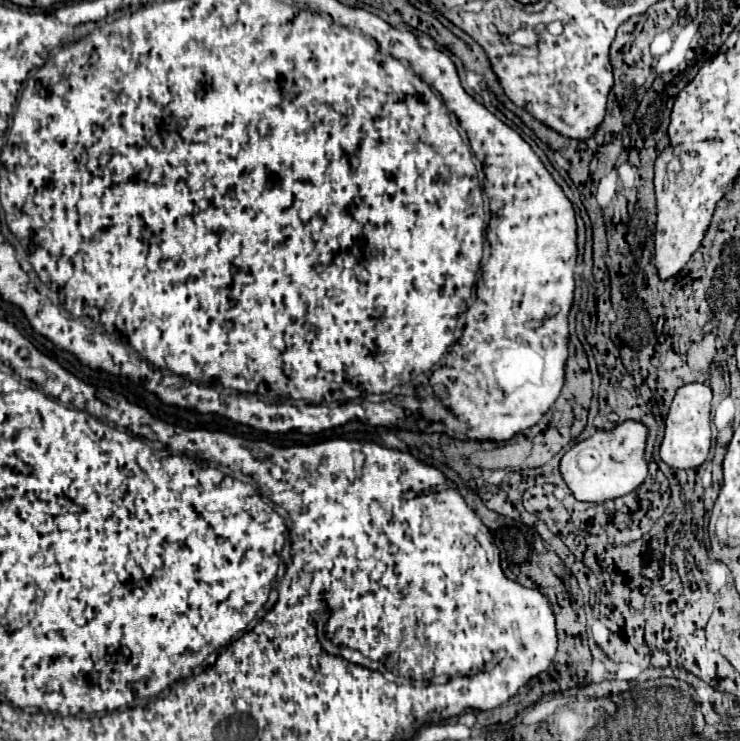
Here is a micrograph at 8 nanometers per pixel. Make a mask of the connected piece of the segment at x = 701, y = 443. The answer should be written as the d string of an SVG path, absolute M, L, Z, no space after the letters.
M684 384L678 388L670 412L666 416L666 430L660 444L660 458L672 468L700 466L710 452L710 404L712 390L706 384Z

